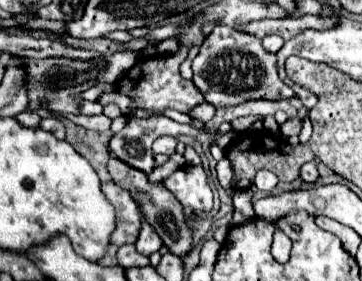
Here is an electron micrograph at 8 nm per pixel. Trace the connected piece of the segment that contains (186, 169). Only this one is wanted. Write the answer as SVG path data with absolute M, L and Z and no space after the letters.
M201 164L181 166L167 180L163 180L163 184L179 202L183 202L185 208L193 208L195 212L209 212L213 208L213 192Z

